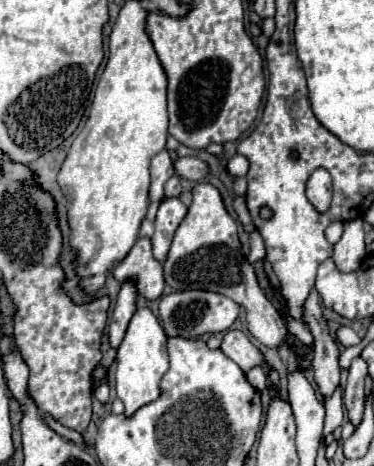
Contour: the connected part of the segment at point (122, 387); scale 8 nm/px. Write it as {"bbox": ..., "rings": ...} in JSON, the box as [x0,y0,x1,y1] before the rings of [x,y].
{"bbox":[116,308,168,416],"rings":[[[140,308],[134,312],[122,346],[118,348],[118,370],[116,370],[116,392],[124,402],[126,416],[132,416],[138,408],[160,398],[160,378],[168,370],[168,352],[166,352],[166,332],[150,312],[150,308]]]}

